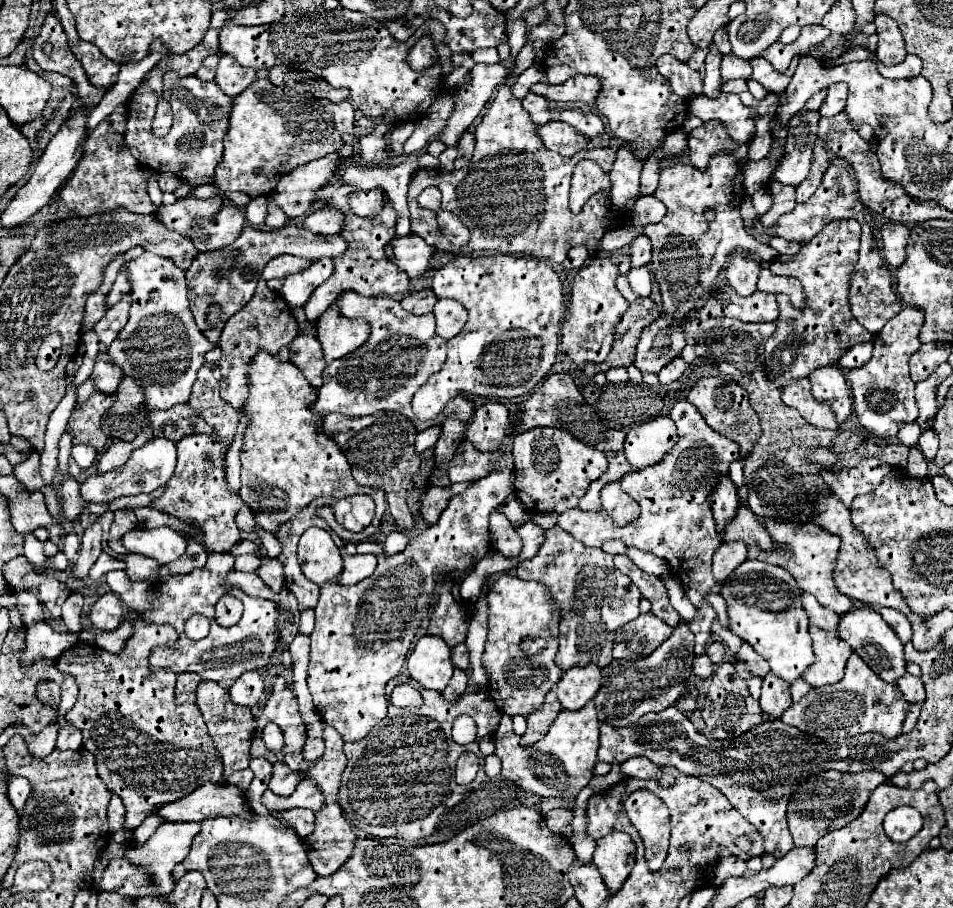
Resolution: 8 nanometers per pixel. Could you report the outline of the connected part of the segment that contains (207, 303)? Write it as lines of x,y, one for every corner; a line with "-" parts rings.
286,225
276,231
260,231
254,227
244,227
240,237
232,245
228,245
226,249
198,253
190,269
186,271
190,309
198,329
204,333
204,337
210,343
218,343
224,323
252,299
256,283
260,279
262,265
266,265
270,257
290,253
302,259
316,261
322,257
334,257
344,251
346,251
346,241
338,235
326,235
326,237
314,235
294,225

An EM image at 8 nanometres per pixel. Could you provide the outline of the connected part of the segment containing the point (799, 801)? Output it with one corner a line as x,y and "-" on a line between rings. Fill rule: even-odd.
824,771
816,781
806,781
802,787
792,795
792,801
788,803
788,829
794,837
796,847
814,847
816,841
826,835
830,829
848,825
858,817
858,813
864,809
868,795
882,783
886,777
878,771
868,771
868,781
854,781
852,773
840,773
840,771

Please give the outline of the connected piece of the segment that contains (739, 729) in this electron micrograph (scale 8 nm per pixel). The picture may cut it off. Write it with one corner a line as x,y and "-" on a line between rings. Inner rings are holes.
722,663
722,665
716,667
716,671
712,675
710,689
708,689
706,699
704,699
702,719
706,721
706,727
708,727
708,731
714,739
730,739
730,737
742,735
744,731
762,723
760,705
748,693
746,683
740,677
736,677
736,671
734,671
732,663

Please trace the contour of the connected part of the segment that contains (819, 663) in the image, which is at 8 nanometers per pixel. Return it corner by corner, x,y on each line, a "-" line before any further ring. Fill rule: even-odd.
810,627
810,637
814,643
814,655
816,661
806,669
806,675
802,675
812,687
824,687
830,683
838,683
844,675
846,659
850,657
852,649
846,645
846,641
838,639
834,633
822,631
818,627

